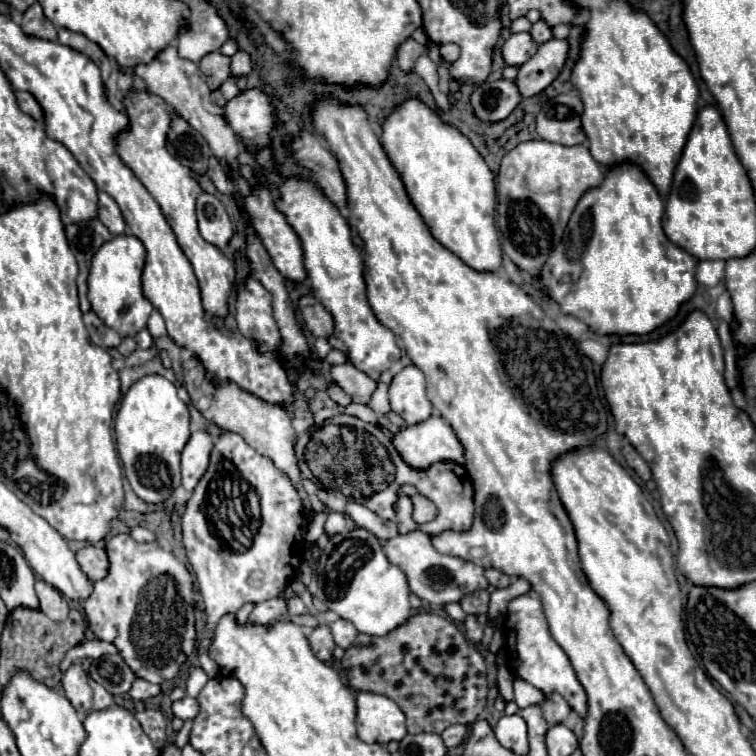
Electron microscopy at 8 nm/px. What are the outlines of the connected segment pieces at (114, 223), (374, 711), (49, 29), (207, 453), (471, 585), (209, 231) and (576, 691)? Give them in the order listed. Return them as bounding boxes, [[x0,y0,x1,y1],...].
[[99,192,125,236],[357,692,407,744],[21,2,57,40],[181,432,215,490],[383,530,489,606],[197,192,233,248],[505,590,587,716]]

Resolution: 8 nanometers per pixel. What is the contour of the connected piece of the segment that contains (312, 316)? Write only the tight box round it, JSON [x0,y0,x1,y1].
[299,296,333,338]

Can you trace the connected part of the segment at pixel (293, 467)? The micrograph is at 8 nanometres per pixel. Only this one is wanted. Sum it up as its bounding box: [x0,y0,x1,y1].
[183,356,311,510]

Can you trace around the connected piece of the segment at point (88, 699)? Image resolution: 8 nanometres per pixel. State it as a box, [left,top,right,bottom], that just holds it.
[63,664,93,716]

